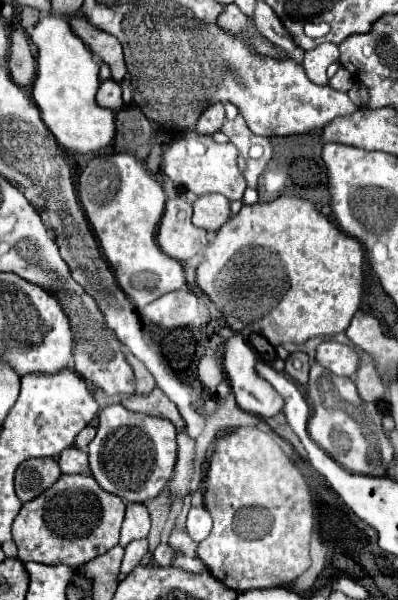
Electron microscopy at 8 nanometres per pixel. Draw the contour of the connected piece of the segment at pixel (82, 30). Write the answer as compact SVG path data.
M74 16L72 22L72 32L78 34L82 38L84 44L88 44L88 48L110 66L112 70L112 78L116 82L122 82L122 78L126 76L126 64L124 64L124 54L122 54L122 44L118 42L116 36L94 28L90 22L86 22L84 16Z

